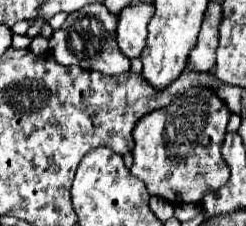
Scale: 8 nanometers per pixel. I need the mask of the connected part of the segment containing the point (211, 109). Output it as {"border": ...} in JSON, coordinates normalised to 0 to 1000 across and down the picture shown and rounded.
{"border":[[[768,389],[711,460],[614,496],[565,531],[549,558],[541,611],[549,611],[549,655],[541,655],[541,735],[533,770],[557,779],[606,841],[614,867],[663,876],[695,903],[711,894],[785,894],[809,903],[841,850],[890,841],[898,823],[923,814],[931,796],[931,743],[907,726],[890,637],[907,628],[907,602],[923,584],[923,540],[931,540],[931,496],[907,478],[907,451],[866,416],[841,407],[841,389]]]}

